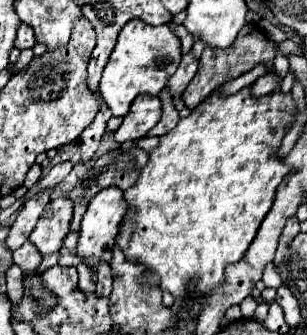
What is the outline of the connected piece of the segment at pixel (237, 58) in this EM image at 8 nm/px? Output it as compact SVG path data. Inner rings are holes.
M247 24L243 28L243 32L239 32L239 36L235 38L235 44L231 44L231 48L225 50L215 50L215 48L205 48L203 56L199 60L199 70L195 74L195 78L189 82L189 86L183 92L183 102L187 108L195 108L199 102L203 102L207 98L207 94L211 94L217 86L221 86L227 80L233 80L249 70L253 70L257 64L263 64L267 68L267 72L273 72L273 60L277 54L277 44L273 40L269 40L263 32L259 32L255 26Z

